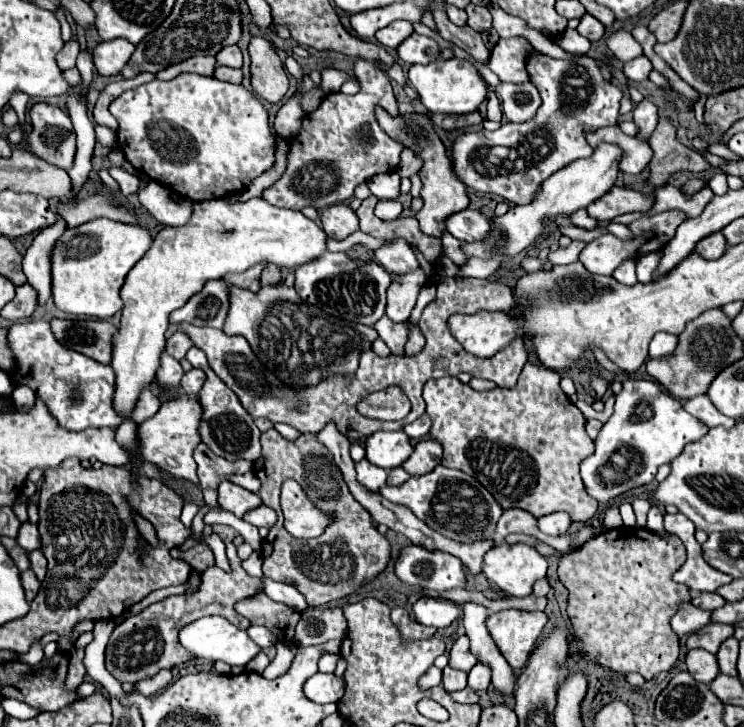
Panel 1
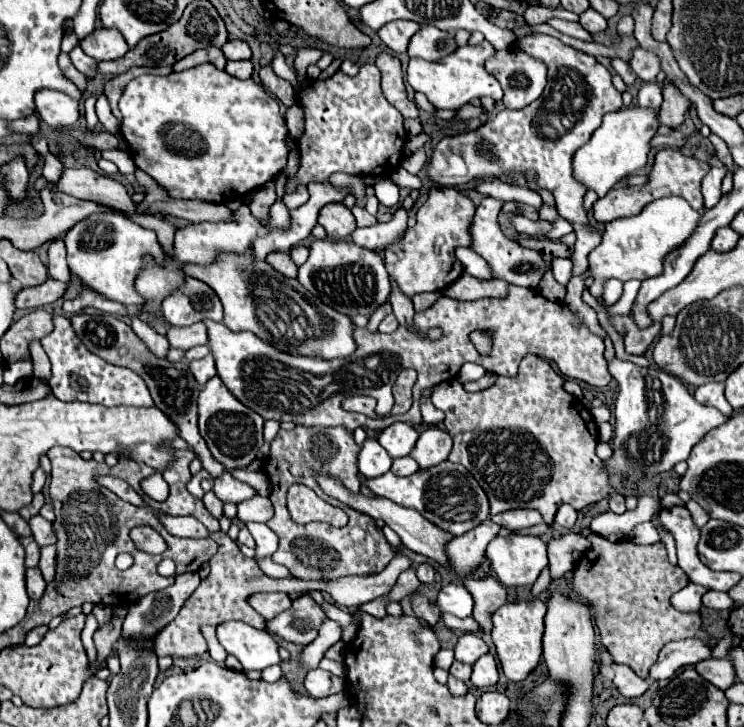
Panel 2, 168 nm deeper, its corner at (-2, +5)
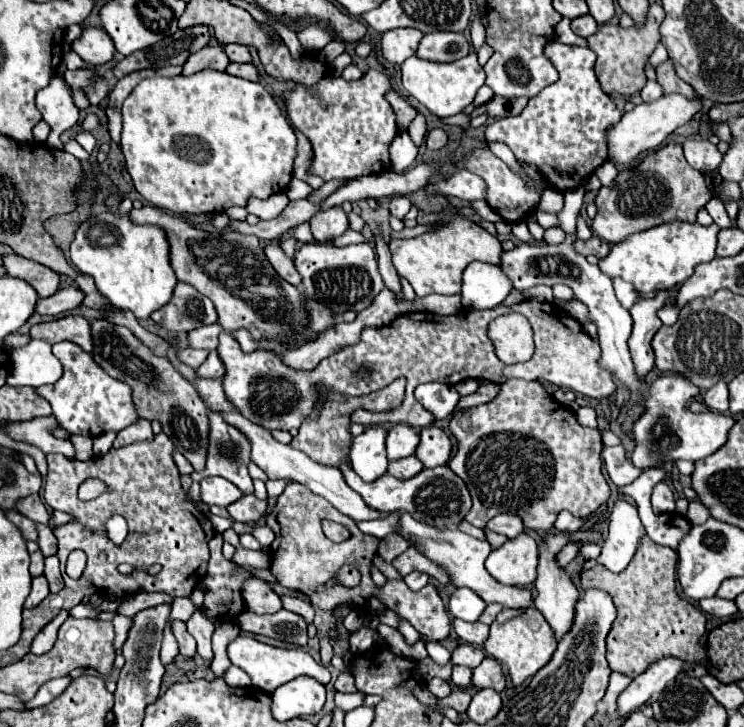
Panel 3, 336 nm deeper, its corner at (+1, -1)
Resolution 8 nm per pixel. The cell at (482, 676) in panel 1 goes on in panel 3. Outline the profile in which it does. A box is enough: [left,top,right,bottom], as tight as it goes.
[473,657,505,691]

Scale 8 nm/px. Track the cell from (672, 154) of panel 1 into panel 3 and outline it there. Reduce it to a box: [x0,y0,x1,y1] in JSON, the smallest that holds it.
[657,61,695,99]

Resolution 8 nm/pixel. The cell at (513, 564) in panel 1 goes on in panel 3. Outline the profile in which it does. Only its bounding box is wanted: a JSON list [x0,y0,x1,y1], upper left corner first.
[485,533,539,587]

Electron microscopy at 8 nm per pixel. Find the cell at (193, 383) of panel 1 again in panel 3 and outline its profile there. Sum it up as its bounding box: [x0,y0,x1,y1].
[197,351,225,379]

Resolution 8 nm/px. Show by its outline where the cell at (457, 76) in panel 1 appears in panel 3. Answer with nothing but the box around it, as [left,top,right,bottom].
[401,51,485,117]

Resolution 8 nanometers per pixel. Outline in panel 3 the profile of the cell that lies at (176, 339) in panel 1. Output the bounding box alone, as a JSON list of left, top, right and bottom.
[187,325,223,351]

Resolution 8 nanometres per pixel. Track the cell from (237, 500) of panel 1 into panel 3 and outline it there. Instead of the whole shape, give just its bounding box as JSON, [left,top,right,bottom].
[201,477,243,507]

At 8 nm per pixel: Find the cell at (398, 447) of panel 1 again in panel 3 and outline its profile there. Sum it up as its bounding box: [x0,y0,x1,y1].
[387,425,419,461]

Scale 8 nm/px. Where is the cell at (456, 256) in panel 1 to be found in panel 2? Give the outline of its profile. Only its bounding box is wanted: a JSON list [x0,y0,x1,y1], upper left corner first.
[456,247,492,281]

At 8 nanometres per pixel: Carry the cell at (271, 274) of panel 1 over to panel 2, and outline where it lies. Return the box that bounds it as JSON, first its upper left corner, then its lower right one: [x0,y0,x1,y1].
[266,251,298,277]

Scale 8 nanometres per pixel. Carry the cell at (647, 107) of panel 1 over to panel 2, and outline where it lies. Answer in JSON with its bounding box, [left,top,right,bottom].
[636,83,662,107]

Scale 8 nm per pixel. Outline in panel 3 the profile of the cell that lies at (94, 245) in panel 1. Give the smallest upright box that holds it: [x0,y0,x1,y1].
[69,199,177,319]

